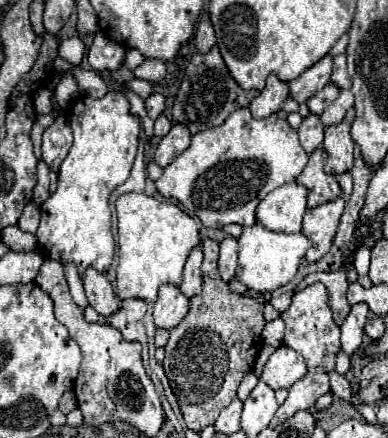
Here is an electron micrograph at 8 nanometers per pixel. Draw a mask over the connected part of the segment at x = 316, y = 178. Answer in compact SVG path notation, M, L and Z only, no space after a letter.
M316 149L310 155L310 161L304 167L302 175L296 179L298 185L308 187L308 207L334 201L340 195L340 185L336 177L324 173L324 159L326 159L326 153L322 149Z

